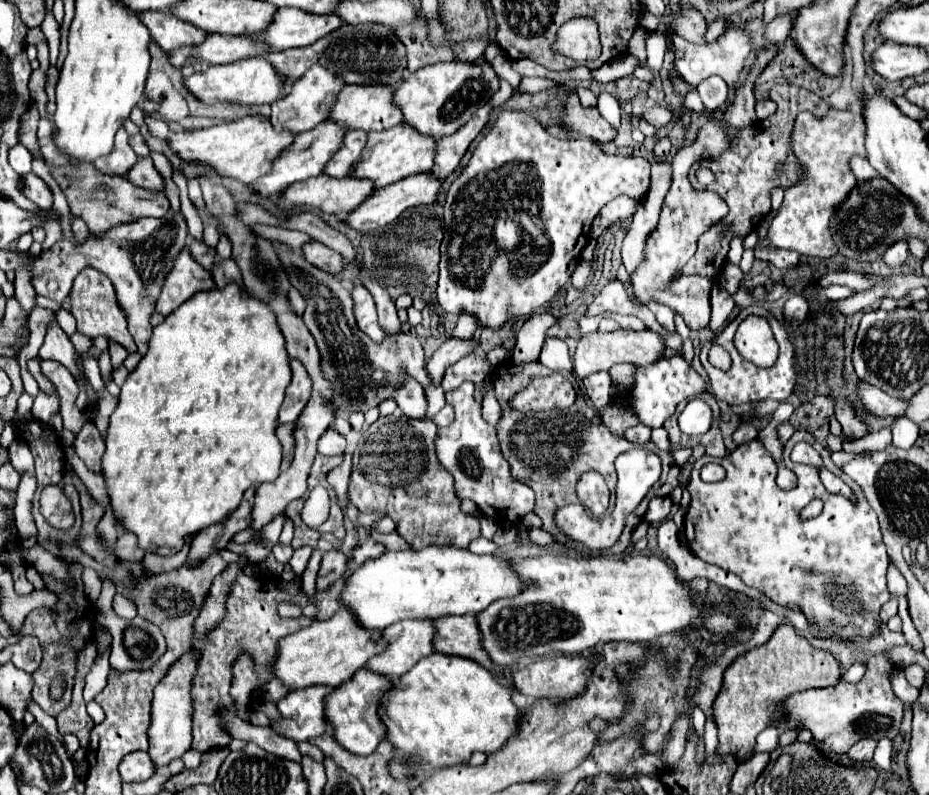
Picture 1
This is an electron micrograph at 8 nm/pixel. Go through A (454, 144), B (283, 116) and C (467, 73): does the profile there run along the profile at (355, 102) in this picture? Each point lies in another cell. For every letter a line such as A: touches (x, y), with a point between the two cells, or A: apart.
A: apart
B: touches (335, 100)
C: touches (396, 104)

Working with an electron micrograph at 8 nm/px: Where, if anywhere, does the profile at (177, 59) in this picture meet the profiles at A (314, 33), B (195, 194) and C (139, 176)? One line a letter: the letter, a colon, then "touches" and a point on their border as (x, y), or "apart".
A: touches (255, 40)
B: apart
C: apart

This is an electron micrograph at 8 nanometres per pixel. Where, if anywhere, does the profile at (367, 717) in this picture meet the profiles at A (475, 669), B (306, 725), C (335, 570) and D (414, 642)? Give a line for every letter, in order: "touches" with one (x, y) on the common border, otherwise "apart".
A: touches (380, 715)
B: touches (325, 709)
C: apart
D: touches (379, 673)

